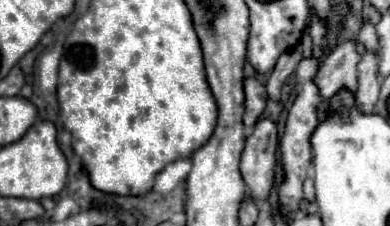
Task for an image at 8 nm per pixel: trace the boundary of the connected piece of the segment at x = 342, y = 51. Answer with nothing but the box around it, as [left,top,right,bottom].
[315,40,361,120]

